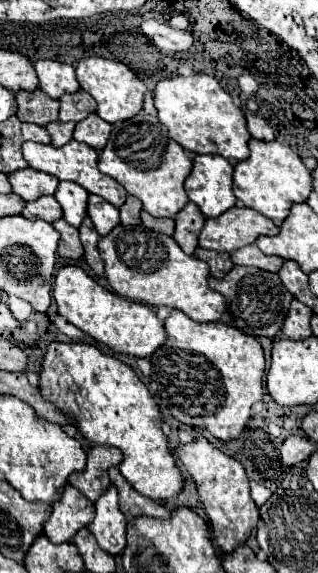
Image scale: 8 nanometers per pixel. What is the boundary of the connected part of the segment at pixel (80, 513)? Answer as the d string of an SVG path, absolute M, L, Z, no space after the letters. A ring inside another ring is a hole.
M66 485L58 505L52 505L52 515L46 521L46 537L52 543L72 543L74 535L94 521L94 503L78 489Z

